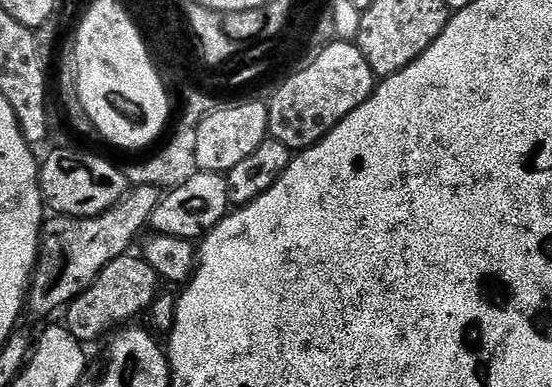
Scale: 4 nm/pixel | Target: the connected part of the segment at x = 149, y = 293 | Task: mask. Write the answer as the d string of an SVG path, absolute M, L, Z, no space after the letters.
M126 253L115 257L99 273L99 277L64 308L63 325L83 345L90 345L100 335L108 336L126 326L136 315L141 315L157 299L158 275L140 254Z

